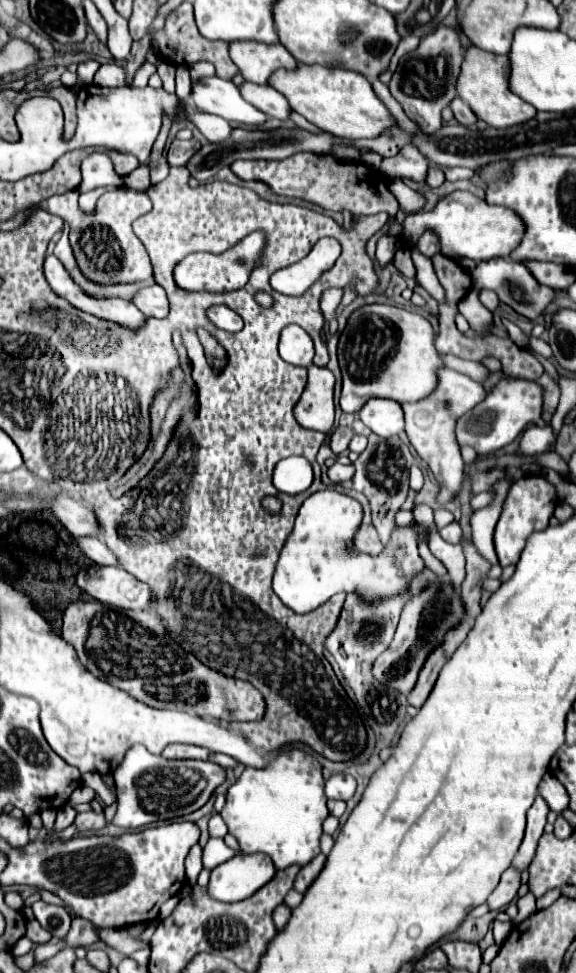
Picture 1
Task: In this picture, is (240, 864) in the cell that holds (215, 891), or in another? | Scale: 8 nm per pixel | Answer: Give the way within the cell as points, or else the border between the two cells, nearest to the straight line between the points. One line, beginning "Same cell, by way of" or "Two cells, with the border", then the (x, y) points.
Same cell, by way of (228, 878)

